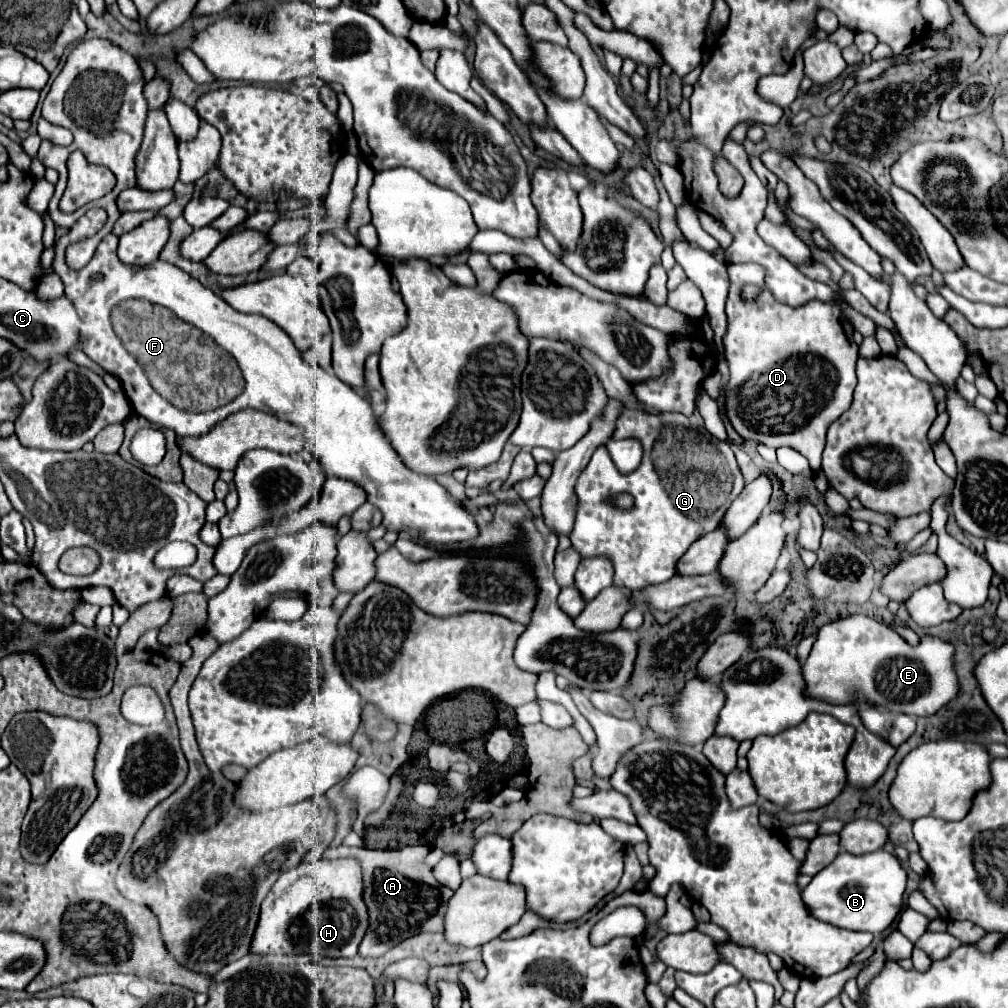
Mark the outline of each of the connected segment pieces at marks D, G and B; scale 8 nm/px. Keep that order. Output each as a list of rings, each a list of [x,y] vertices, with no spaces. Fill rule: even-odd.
[[[728,264],[728,276],[732,282],[726,300],[728,330],[722,336],[724,358],[730,370],[730,380],[722,388],[726,394],[726,416],[742,438],[772,448],[790,446],[806,456],[810,468],[816,472],[820,470],[828,426],[850,408],[852,392],[856,388],[858,344],[852,340],[852,326],[832,304],[812,300],[804,306],[790,308],[776,302],[764,286],[764,268],[758,264]],[[744,286],[756,286],[760,288],[760,294],[754,300],[744,300]]]
[[[622,410],[612,438],[614,440],[638,438],[644,446],[642,464],[632,474],[622,474],[612,464],[606,446],[596,448],[588,466],[582,470],[578,478],[576,494],[578,494],[580,504],[578,504],[576,524],[570,534],[570,540],[582,558],[608,556],[608,560],[612,560],[612,566],[614,566],[614,586],[636,590],[648,584],[666,582],[674,576],[676,560],[688,550],[692,542],[696,542],[700,536],[718,528],[718,522],[724,510],[744,488],[744,480],[742,480],[742,474],[738,470],[738,464],[734,460],[734,454],[728,442],[716,440],[704,428],[694,428],[688,418],[676,418],[676,416],[672,418],[670,412],[648,414],[642,410]],[[616,492],[632,494],[634,510],[612,508],[606,502],[606,498]]]
[[[876,850],[862,856],[840,852],[832,864],[822,868],[812,882],[802,888],[802,900],[808,912],[822,922],[844,930],[882,934],[900,912],[904,890],[906,872],[902,870],[898,858],[886,850]]]

